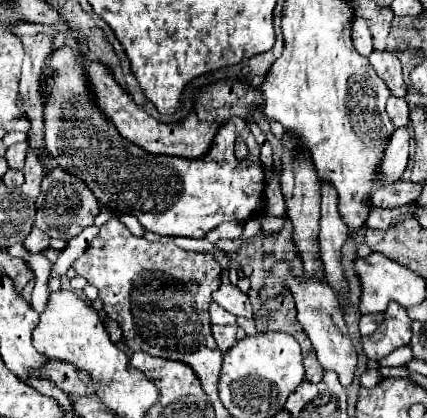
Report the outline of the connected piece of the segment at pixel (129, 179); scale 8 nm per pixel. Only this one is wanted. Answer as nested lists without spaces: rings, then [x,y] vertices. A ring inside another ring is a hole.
[[[55,48],[45,64],[43,80],[41,80],[41,94],[43,94],[43,122],[45,122],[45,148],[49,156],[61,166],[65,172],[81,178],[89,190],[93,190],[93,196],[97,196],[99,204],[109,206],[111,210],[131,214],[135,216],[141,226],[155,234],[167,234],[167,236],[187,236],[187,238],[203,238],[209,230],[219,226],[227,220],[247,222],[257,210],[263,208],[263,190],[265,190],[265,170],[259,162],[259,144],[255,142],[247,122],[241,118],[231,118],[225,126],[219,128],[209,152],[199,160],[187,160],[187,158],[175,158],[175,156],[157,156],[149,154],[143,148],[135,146],[133,142],[125,140],[121,134],[117,134],[115,126],[107,122],[105,114],[97,110],[97,104],[93,102],[93,92],[87,90],[89,78],[85,78],[83,68],[85,50],[81,48]],[[235,138],[243,138],[243,142],[249,146],[249,158],[237,160],[233,154]]]

